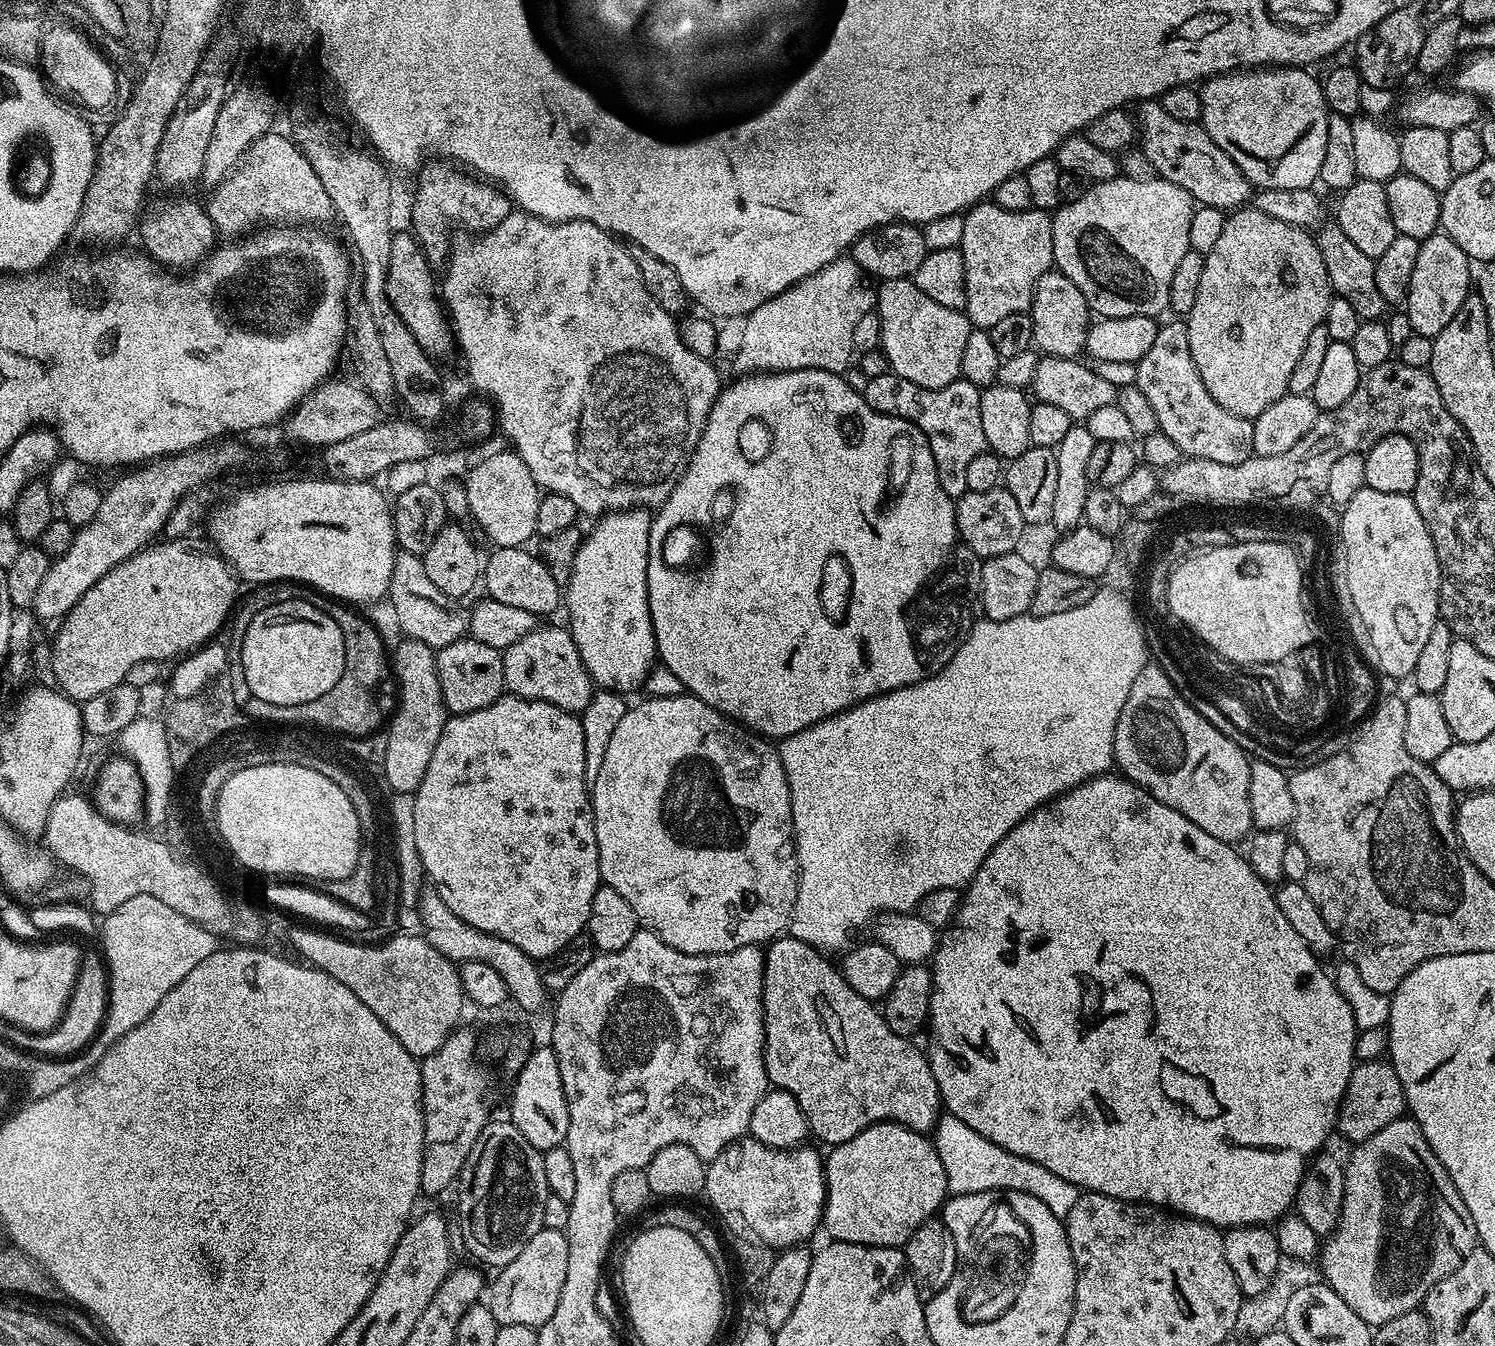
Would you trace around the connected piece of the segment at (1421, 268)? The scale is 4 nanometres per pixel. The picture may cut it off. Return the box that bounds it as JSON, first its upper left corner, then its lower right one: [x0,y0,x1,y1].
[1406,234,1474,336]

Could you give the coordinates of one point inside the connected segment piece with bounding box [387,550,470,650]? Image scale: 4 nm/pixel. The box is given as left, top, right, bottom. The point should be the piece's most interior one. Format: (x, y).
(425, 614)

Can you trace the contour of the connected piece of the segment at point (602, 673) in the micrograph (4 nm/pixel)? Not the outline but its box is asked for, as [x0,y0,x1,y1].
[566,508,657,694]

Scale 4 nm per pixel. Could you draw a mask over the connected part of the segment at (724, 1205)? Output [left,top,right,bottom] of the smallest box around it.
[706,1138,826,1250]

